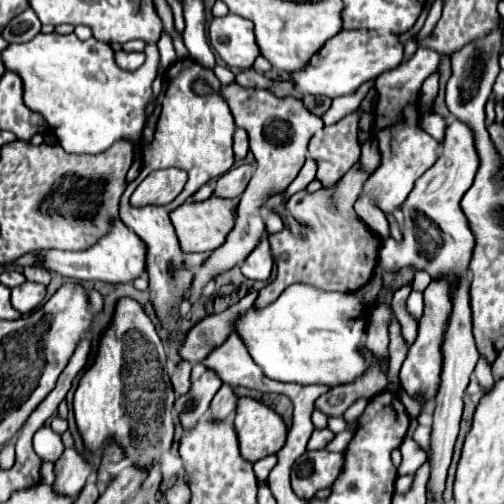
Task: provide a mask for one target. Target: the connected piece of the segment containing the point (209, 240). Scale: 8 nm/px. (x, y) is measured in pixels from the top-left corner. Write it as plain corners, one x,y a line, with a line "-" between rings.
211,195
205,201
187,201
181,207
177,207
169,217
171,217
171,223
181,241
181,249
185,253
209,253
209,251
215,251
217,247
221,247
221,243
225,243
225,237
229,235
229,231
233,229
233,223
235,223
233,203
237,203
237,201

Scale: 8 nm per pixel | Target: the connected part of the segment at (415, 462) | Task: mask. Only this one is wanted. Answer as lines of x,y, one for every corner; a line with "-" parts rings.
405,439
399,449
403,453
403,459
401,459
401,465
399,465
399,475
415,473
427,459
425,451
421,447
417,447
417,443
413,439

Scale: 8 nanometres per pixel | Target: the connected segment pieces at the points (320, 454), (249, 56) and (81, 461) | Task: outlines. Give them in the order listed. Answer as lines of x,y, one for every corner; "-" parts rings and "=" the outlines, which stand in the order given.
305,451
291,467
291,487
297,497
311,499
319,489
331,487
341,475
345,463
343,453
331,451
=
233,13
215,17
209,25
209,43
229,67
249,69
261,55
253,35
253,23
=
69,447
63,451
59,461
55,463
55,475
57,475
57,481
53,485
55,491
77,497
87,477
91,475
91,465
75,447

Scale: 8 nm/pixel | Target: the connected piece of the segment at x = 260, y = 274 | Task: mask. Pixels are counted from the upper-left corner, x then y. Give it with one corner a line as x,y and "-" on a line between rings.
263,237
261,243
251,251
251,255
241,265
241,273
253,281
267,281
271,277
273,257
269,251
269,241

